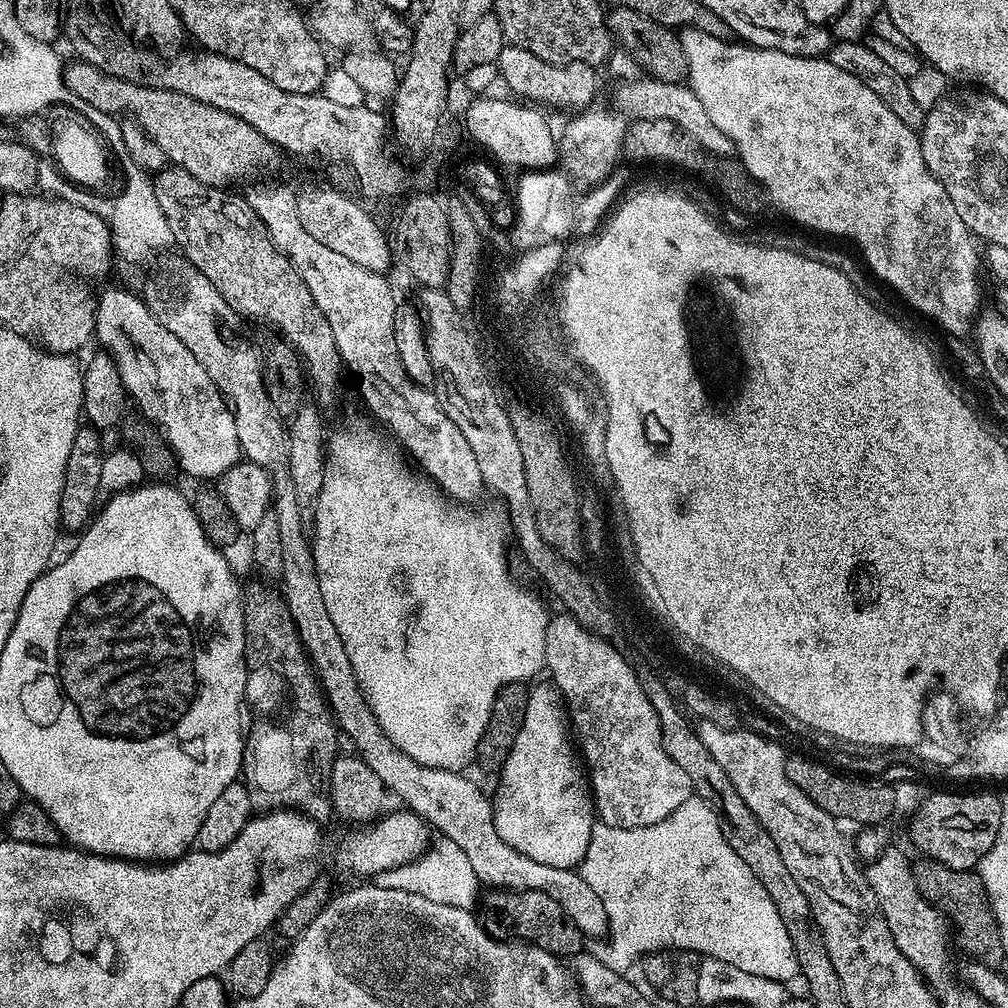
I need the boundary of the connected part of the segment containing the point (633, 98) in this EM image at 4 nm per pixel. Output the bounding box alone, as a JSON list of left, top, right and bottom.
[615,78,734,158]

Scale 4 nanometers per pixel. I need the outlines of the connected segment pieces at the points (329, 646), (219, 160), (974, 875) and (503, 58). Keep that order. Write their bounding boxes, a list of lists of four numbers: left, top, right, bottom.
[[146,258,608,937],[64,63,276,188],[913,858,1006,969],[495,44,600,110]]

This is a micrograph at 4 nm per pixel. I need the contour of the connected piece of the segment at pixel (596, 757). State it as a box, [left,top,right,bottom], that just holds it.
[570,680,694,828]

